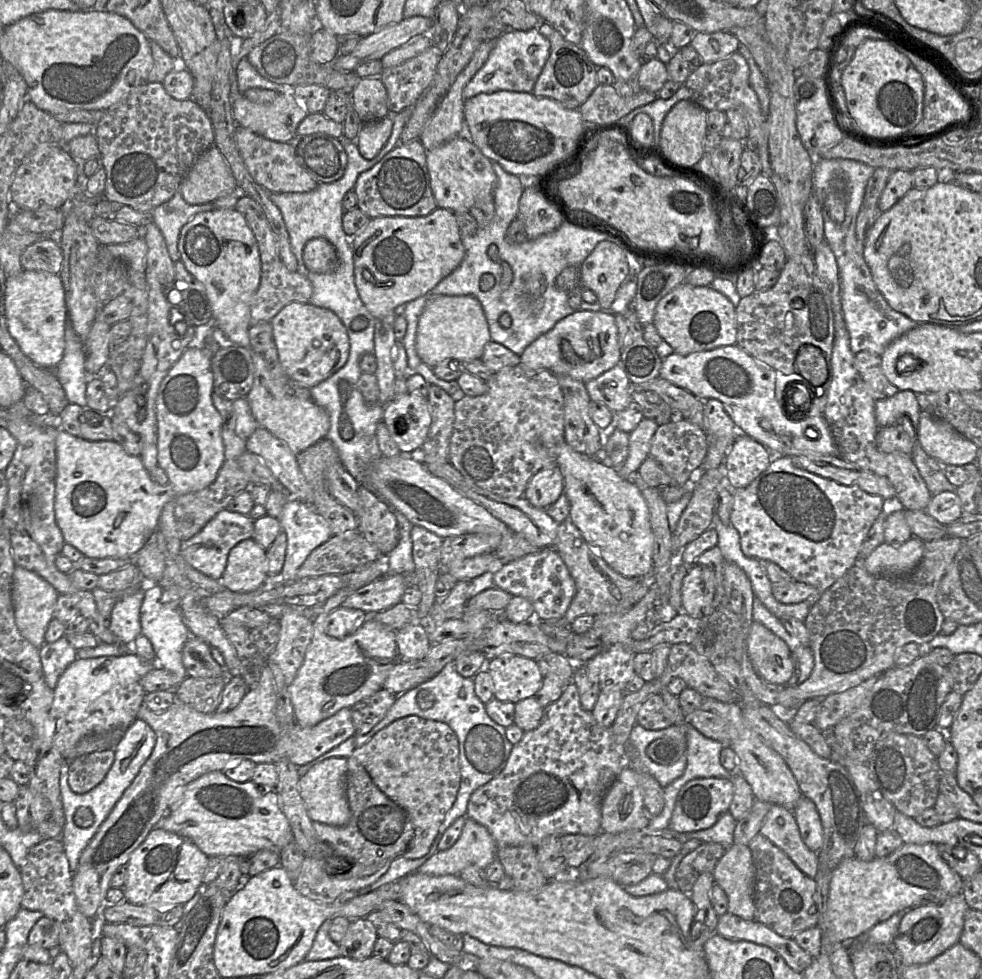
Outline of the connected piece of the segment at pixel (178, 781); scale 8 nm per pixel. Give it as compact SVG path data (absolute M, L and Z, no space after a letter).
M265 664L259 682L248 690L239 705L228 712L204 714L191 706L177 701L166 711L156 713L143 704L138 719L145 721L156 734L154 750L140 769L140 772L116 803L106 820L83 851L79 865L72 877L73 891L79 910L90 920L94 920L106 905L106 897L111 887L111 878L120 866L127 865L131 854L143 843L158 821L169 811L179 798L182 790L200 776L224 771L237 766L242 760L255 764L276 763L288 758L296 766L302 766L335 748L356 734L350 708L342 708L334 715L311 727L295 723L290 729L283 729L276 717L276 687L271 669Z

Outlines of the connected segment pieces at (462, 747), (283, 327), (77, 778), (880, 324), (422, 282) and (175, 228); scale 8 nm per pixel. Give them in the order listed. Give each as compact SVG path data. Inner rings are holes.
M449 662L429 680L397 695L394 704L389 708L384 718L368 733L355 735L355 747L357 748L368 742L379 730L391 722L410 715L441 721L452 728L459 741L460 786L452 807L438 829L440 830L438 836L442 836L457 818L466 817L471 794L500 774L513 748L513 744L506 737L506 728L488 716L485 704L476 696L474 688L474 679L461 676L456 670L455 662ZM421 690L428 690L435 697L435 702L429 709L421 709L417 703L417 695Z
M291 302L270 321L273 341L284 372L299 385L311 388L342 368L350 343L345 326L331 310L308 303Z
M114 749L93 752L68 764L68 783L77 794L85 794L98 786L108 774L115 759Z
M816 159L813 170L813 193L824 221L824 237L838 265L842 313L850 337L850 349L856 355L868 351L881 356L895 339L918 325L892 309L877 289L864 259L864 242L856 236L856 221L863 204L865 188L875 168L849 159Z
M437 207L426 216L381 216L370 218L366 226L351 238L355 286L358 295L375 318L393 313L397 306L429 293L443 278L451 274L463 261L465 249L455 214Z
M178 190L170 200L151 211L153 222L161 231L170 258L174 263L181 259L178 249L181 228L196 214L213 209L215 209L214 202L199 205L187 203Z

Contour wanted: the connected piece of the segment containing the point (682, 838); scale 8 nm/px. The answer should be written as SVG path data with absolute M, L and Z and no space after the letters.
M727 811L708 829L688 833L676 833L670 829L666 829L663 832L657 832L657 835L674 837L682 843L691 839L697 839L702 843L715 842L721 844L727 850L733 844L733 834L737 822Z

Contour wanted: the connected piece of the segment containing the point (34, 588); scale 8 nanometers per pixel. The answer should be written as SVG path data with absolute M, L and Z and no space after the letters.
M15 566L12 584L15 622L21 635L39 649L45 644L45 632L59 595L35 572Z

